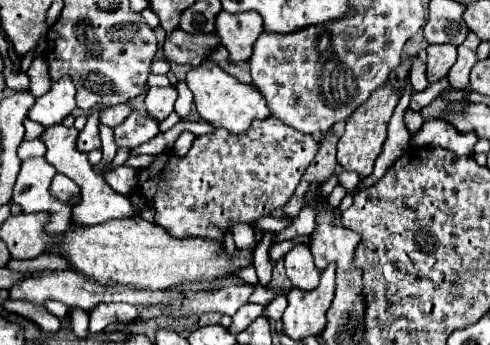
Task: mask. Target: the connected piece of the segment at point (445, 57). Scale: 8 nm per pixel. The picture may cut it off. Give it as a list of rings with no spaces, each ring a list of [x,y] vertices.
[[[429,44],[427,46],[427,78],[429,82],[439,82],[447,76],[449,68],[453,66],[455,58],[457,58],[457,48],[449,46],[449,44]]]

